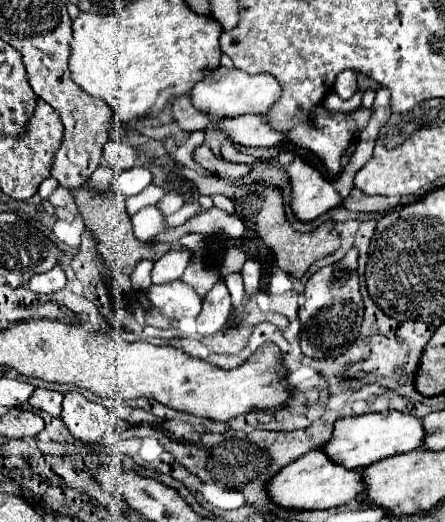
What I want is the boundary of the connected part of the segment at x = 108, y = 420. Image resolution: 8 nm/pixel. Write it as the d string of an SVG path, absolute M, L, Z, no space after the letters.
M67 392L63 398L63 422L71 436L83 444L105 444L107 436L117 432L117 416L101 404L89 402L79 392Z

